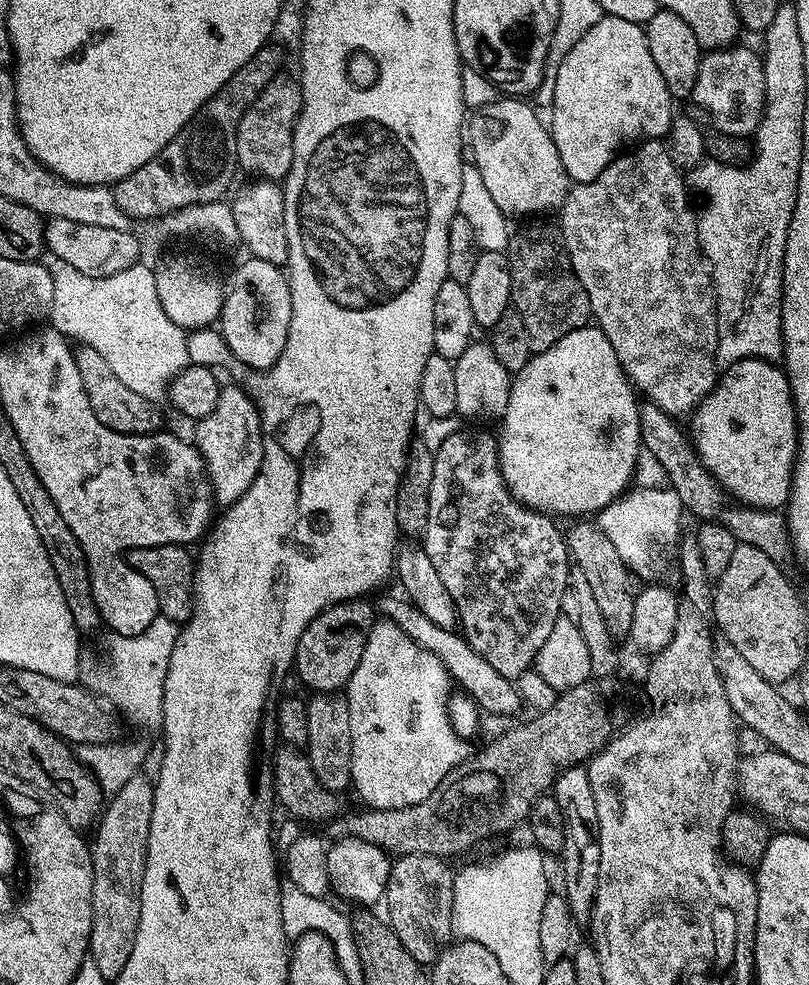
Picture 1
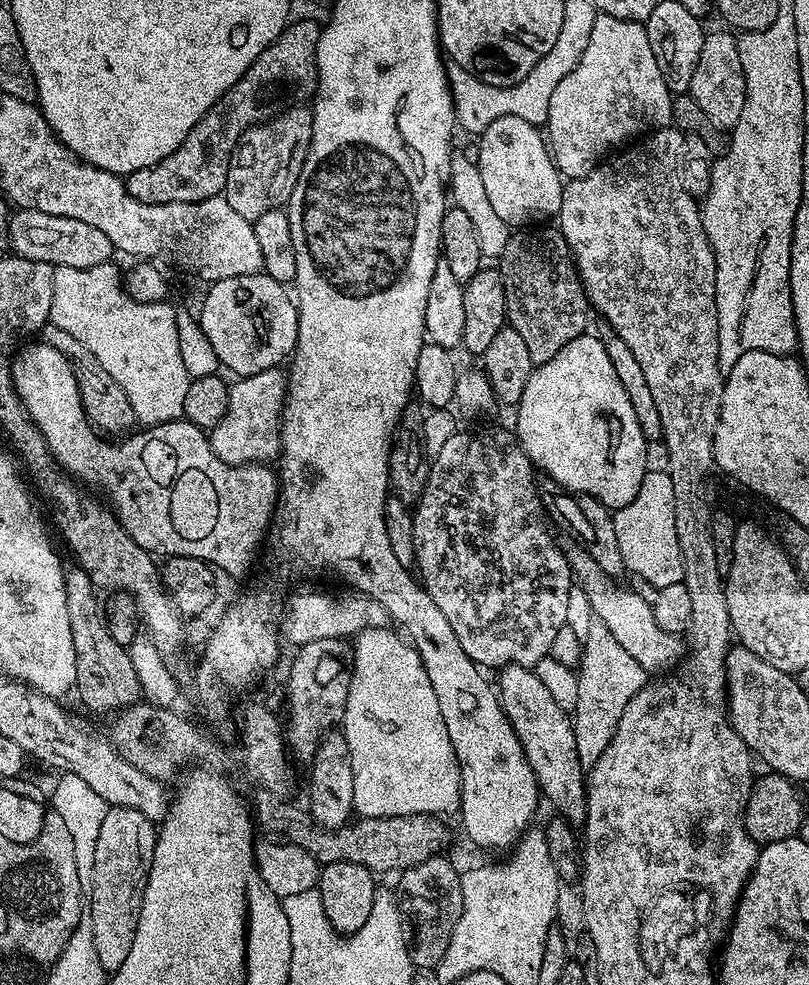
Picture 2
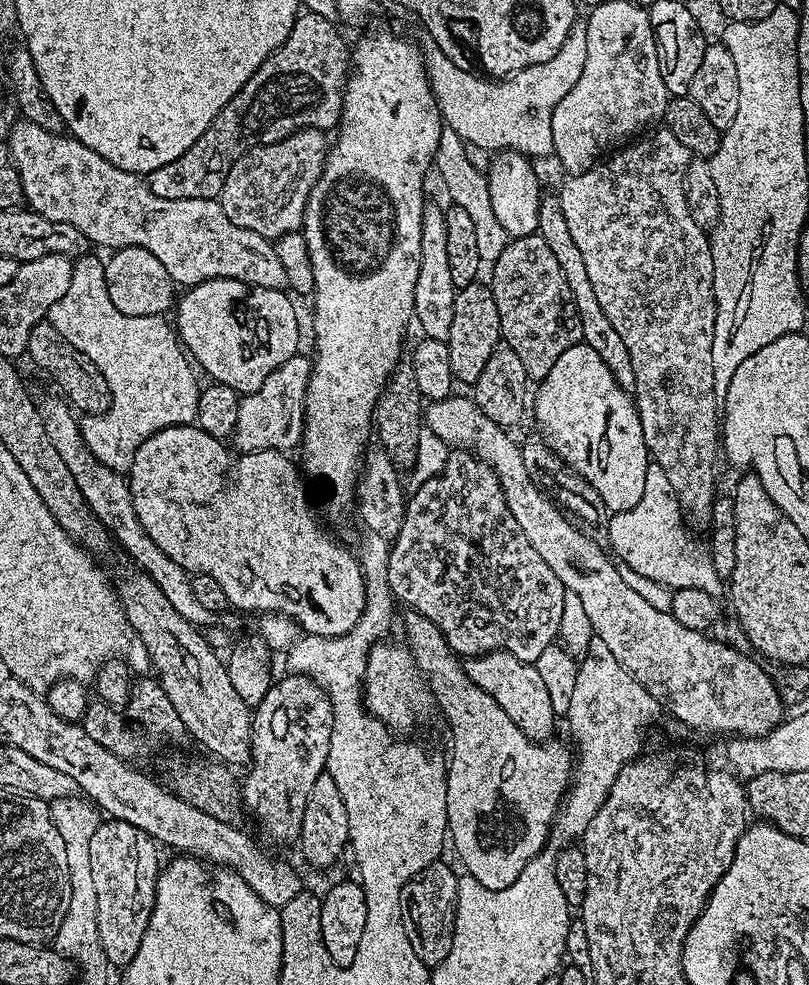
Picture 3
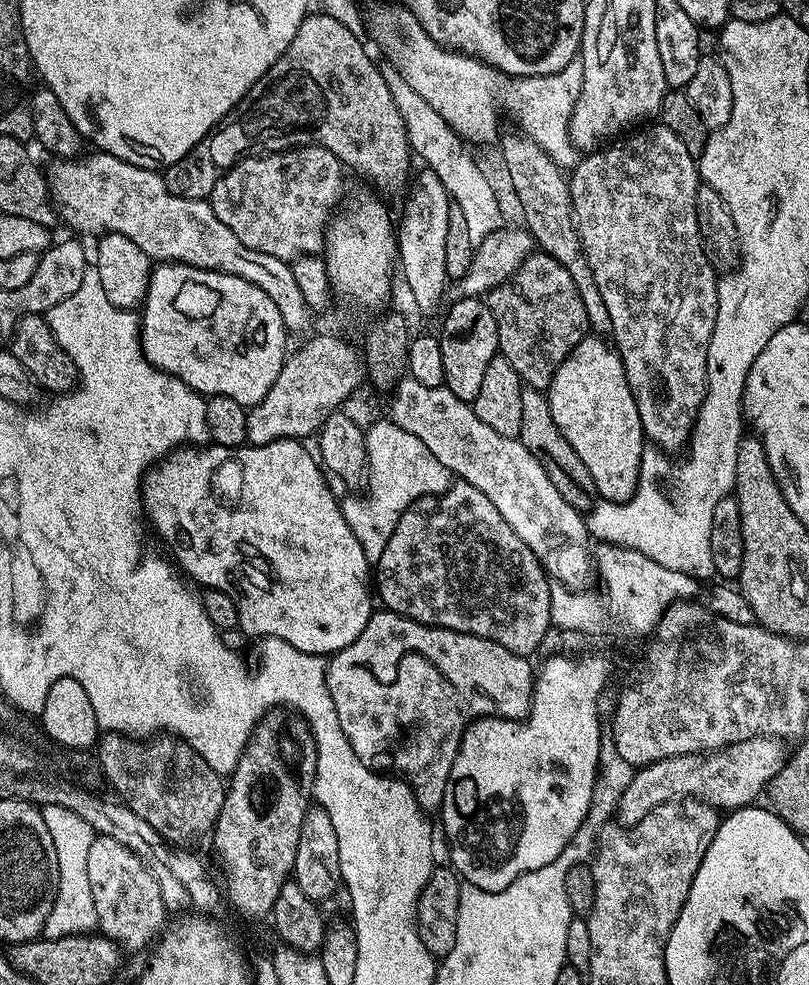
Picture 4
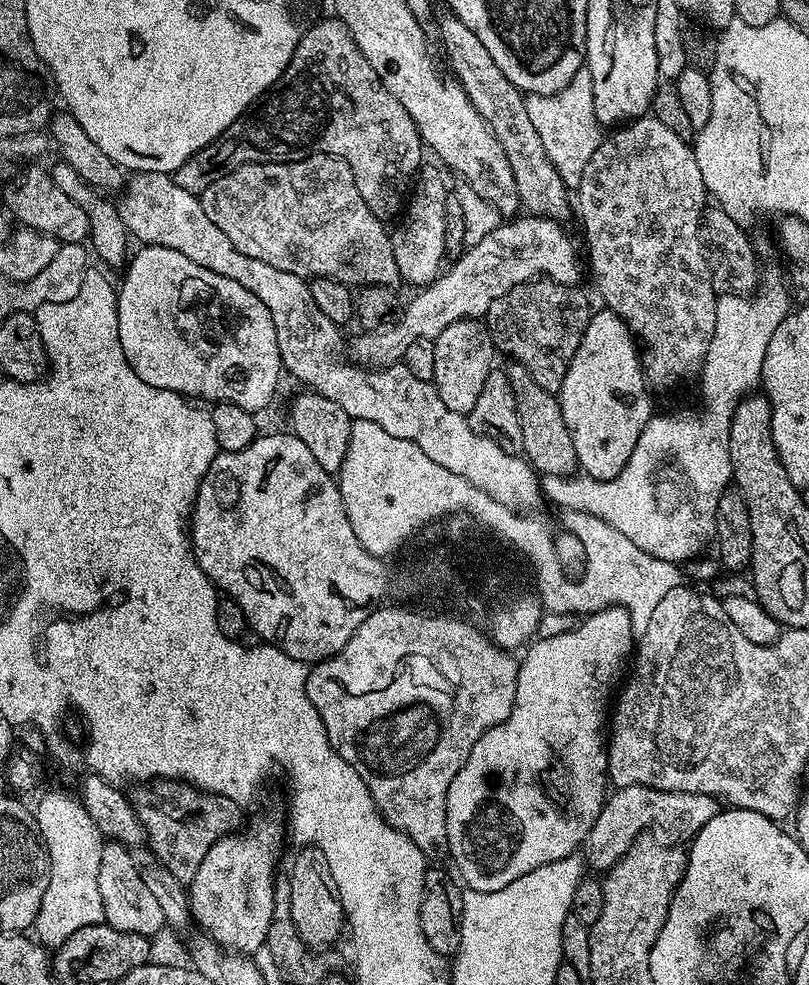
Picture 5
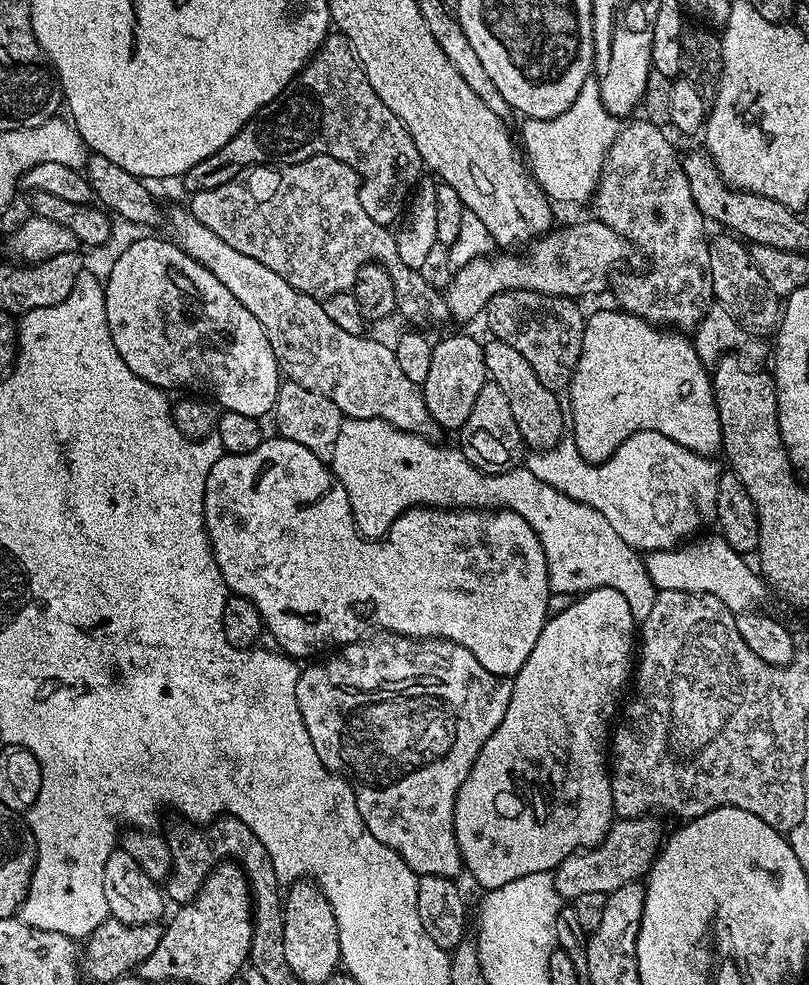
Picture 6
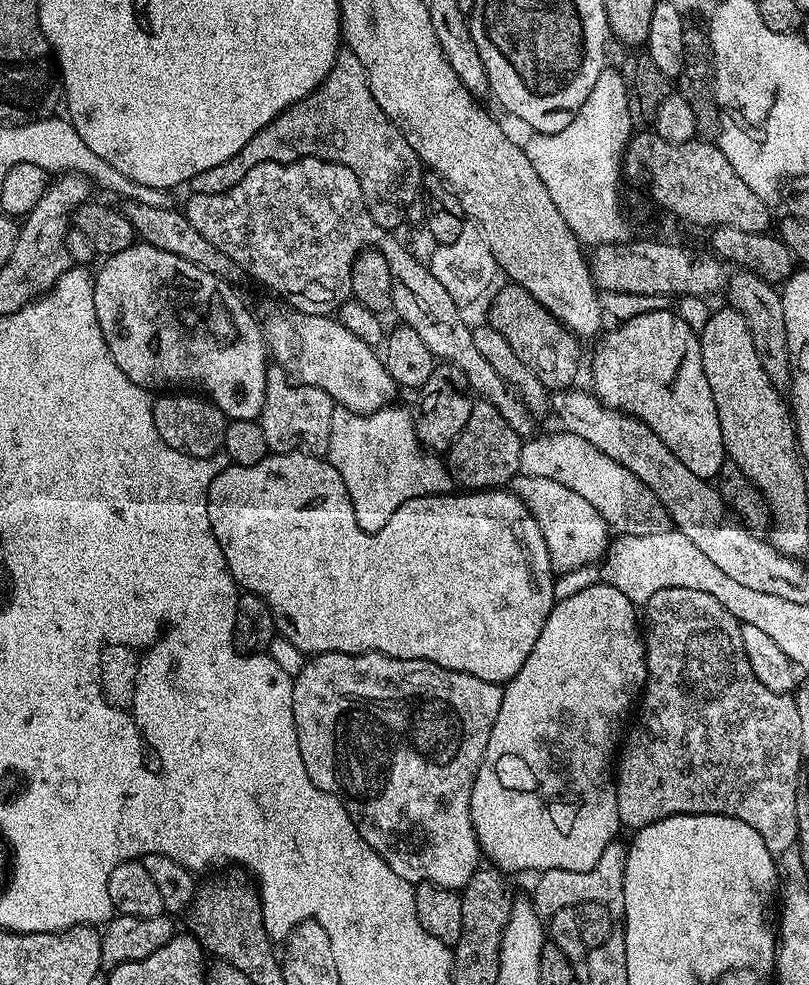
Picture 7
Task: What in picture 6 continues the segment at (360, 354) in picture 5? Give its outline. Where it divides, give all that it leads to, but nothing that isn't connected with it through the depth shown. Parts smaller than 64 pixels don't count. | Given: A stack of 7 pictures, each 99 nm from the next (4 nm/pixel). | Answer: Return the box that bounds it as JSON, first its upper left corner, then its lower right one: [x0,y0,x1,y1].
[446,218,634,320]

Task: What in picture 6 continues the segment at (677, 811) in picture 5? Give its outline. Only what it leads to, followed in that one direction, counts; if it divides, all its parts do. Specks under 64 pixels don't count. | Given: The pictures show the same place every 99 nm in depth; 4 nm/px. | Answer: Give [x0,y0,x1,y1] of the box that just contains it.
[554,818,662,902]

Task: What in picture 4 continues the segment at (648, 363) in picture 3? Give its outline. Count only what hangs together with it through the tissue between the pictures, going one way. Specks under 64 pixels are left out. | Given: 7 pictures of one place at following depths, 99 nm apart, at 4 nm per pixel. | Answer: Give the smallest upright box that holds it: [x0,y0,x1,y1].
[568,122,718,450]

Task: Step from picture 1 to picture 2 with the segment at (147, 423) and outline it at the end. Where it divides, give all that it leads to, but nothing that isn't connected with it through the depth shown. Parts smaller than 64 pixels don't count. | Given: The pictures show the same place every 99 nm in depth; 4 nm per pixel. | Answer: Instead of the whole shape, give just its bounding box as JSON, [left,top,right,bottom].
[42,322,137,434]

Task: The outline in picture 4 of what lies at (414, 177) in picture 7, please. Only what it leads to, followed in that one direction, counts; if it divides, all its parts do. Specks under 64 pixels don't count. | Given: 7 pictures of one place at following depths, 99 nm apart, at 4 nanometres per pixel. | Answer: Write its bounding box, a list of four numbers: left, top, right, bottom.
[162,10,413,200]

